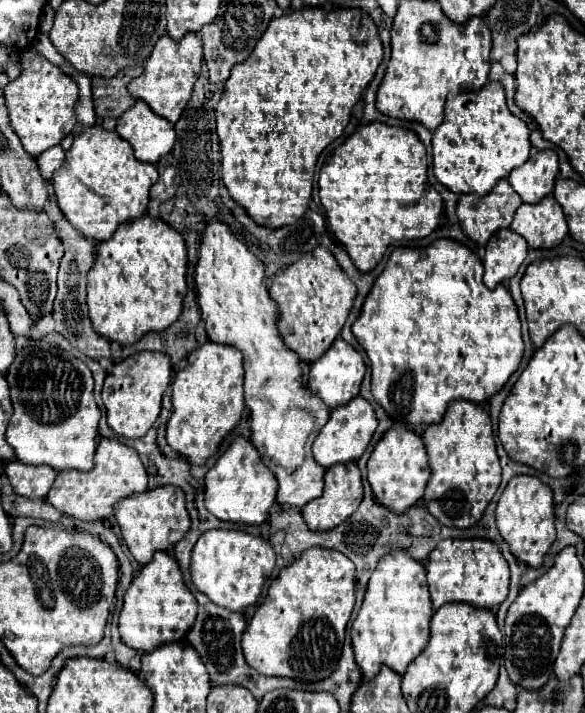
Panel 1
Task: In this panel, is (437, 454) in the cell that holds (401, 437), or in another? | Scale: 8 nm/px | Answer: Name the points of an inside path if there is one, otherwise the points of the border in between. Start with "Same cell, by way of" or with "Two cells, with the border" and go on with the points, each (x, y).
Two cells, with the border (421, 436), (427, 451), (428, 463), (431, 469), (431, 475), (428, 484), (425, 488), (425, 496), (423, 501)

